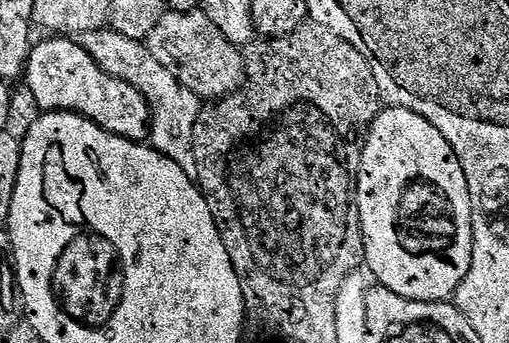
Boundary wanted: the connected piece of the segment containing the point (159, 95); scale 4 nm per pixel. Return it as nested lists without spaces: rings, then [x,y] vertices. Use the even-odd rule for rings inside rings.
[[[103,27],[81,34],[80,44],[86,48],[88,55],[104,72],[116,79],[124,79],[144,95],[150,108],[149,144],[160,155],[172,159],[180,171],[197,178],[196,151],[194,150],[194,128],[198,114],[202,112],[203,102],[192,91],[180,84],[176,75],[164,67],[164,63],[156,60],[156,55],[136,39],[128,39],[128,35],[120,35],[114,29]]]

